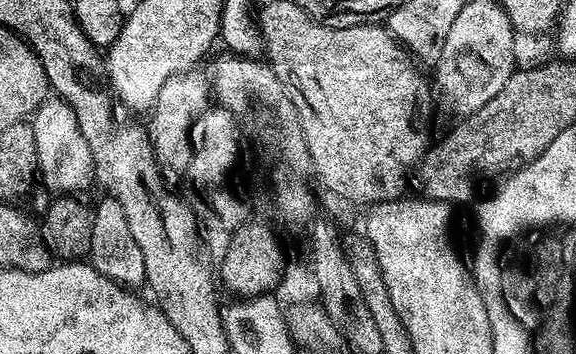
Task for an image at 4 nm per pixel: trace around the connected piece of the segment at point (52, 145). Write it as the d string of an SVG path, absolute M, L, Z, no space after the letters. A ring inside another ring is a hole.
M42 98L39 109L31 116L31 126L35 133L39 179L50 192L81 193L88 183L94 182L91 149L87 149L87 141L79 133L79 121L67 101Z

